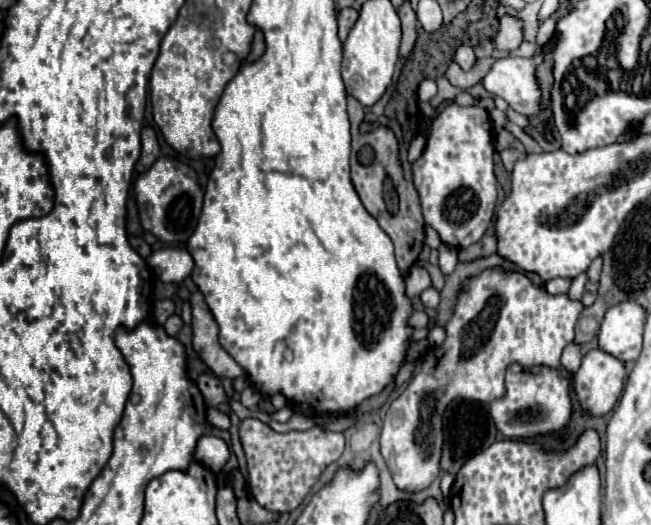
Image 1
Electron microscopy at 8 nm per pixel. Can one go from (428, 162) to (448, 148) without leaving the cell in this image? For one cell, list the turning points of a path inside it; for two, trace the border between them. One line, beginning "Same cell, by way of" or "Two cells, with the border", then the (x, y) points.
Same cell, by way of (436, 152)

